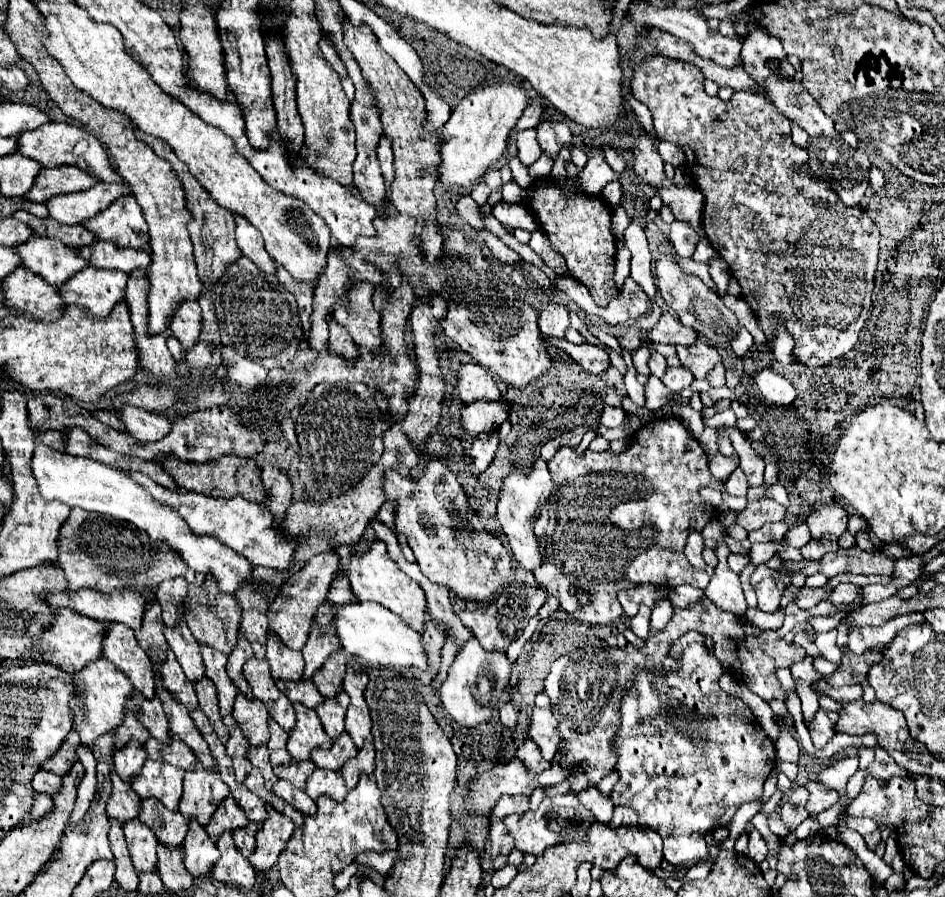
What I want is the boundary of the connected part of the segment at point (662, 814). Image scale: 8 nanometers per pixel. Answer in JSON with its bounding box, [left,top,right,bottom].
[609,631,775,867]

